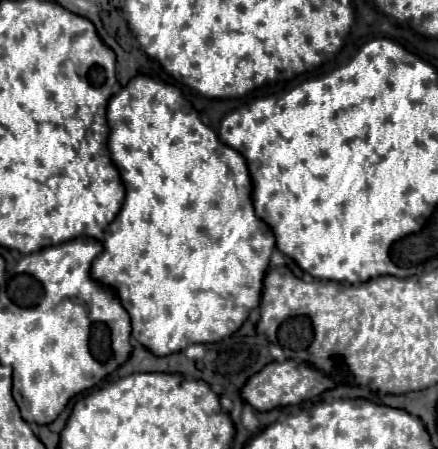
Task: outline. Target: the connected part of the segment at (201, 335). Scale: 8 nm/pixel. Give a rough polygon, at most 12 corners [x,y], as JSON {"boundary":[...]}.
{"boundary":[[179,88],[109,100],[125,184],[91,278],[155,356],[259,306],[245,158]]}

